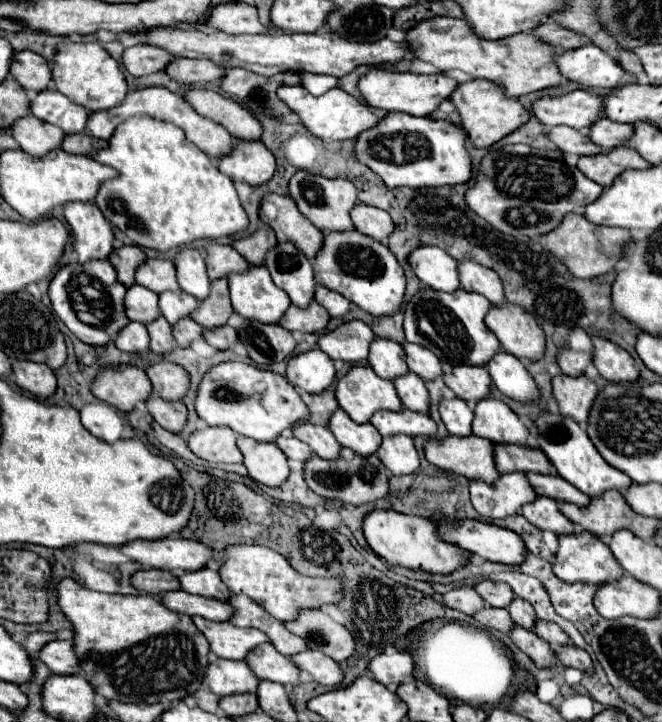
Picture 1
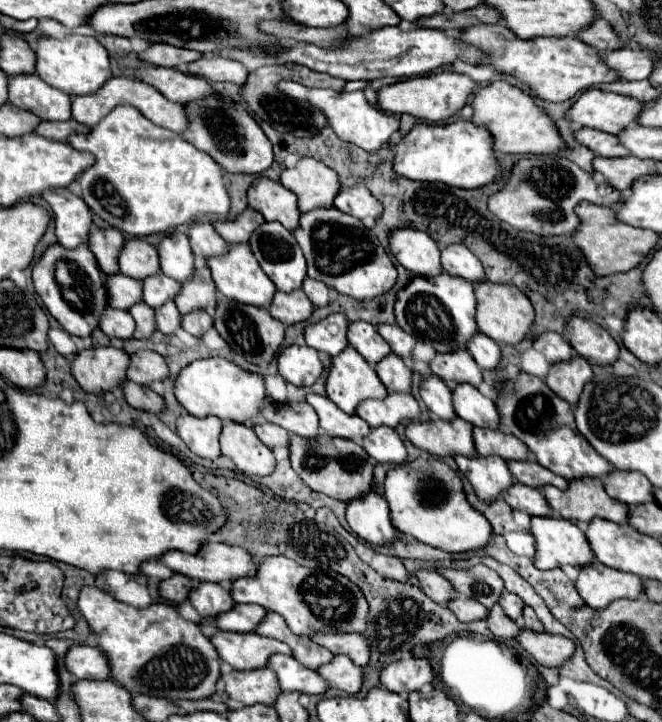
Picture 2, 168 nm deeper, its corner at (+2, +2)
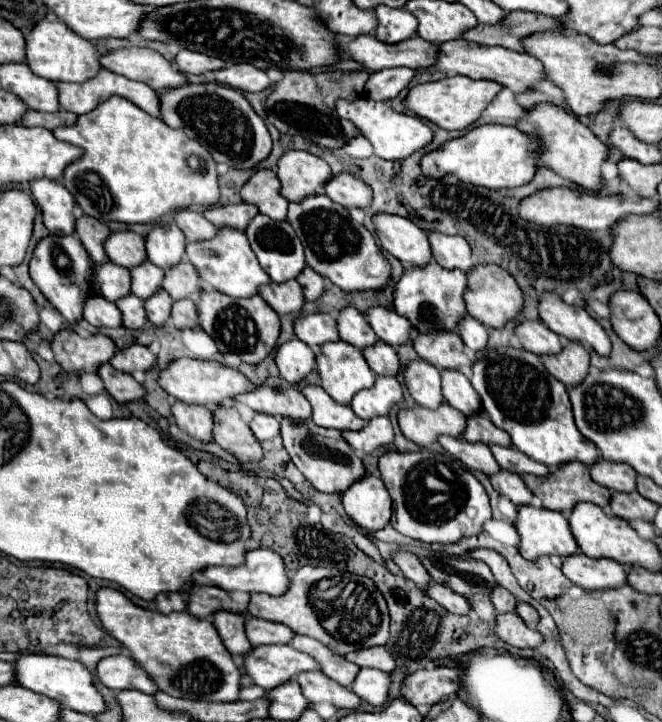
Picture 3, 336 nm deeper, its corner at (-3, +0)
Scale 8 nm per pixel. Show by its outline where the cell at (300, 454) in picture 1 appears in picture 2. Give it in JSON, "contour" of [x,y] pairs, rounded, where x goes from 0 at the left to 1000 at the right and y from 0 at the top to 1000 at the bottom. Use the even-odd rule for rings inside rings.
{"contour":[[[396,583],[385,590],[385,601],[411,625],[415,619],[437,623],[437,604],[434,596],[405,583]]]}

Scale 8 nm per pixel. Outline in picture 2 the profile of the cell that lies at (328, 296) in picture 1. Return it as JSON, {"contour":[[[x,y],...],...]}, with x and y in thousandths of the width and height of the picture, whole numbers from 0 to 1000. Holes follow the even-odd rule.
{"contour":[[[461,385],[458,391],[458,404],[464,413],[473,418],[473,424],[494,424],[497,421],[497,399],[488,391]]]}

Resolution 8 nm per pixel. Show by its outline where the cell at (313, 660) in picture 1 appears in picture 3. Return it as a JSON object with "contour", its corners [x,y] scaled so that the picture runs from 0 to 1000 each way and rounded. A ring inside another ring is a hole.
{"contour":[[[544,925],[544,931],[538,934],[538,942],[532,945],[532,958],[562,975],[562,978],[577,978],[586,967],[586,950],[589,950],[589,936],[565,928],[565,925]]]}

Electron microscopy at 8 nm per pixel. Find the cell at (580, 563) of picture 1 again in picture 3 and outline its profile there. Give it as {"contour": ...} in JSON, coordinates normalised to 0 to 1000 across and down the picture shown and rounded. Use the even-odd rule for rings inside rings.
{"contour":[[[785,701],[779,734],[785,740],[785,767],[795,776],[813,776],[816,770],[858,773],[876,765],[858,720],[846,709],[834,709],[810,701]]]}

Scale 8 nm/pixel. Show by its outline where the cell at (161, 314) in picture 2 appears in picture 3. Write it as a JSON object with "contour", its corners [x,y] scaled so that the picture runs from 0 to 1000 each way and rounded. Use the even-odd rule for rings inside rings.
{"contour":[[[239,402],[236,410],[230,410],[230,413],[224,413],[224,416],[218,418],[224,443],[227,443],[233,452],[248,452],[248,449],[254,449],[254,446],[257,446],[257,438],[260,438],[260,421],[263,421],[263,416],[254,410],[254,404]]]}

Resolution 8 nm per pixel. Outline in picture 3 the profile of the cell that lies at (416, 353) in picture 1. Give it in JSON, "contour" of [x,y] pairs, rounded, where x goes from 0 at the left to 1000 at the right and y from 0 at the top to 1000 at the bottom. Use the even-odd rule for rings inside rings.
{"contour":[[[565,424],[553,432],[556,446],[562,452],[562,457],[571,463],[571,468],[583,476],[589,476],[592,482],[604,482],[607,476],[619,474],[619,457],[622,452],[616,449],[616,443],[610,438],[601,438],[592,429],[583,429],[577,424]]]}

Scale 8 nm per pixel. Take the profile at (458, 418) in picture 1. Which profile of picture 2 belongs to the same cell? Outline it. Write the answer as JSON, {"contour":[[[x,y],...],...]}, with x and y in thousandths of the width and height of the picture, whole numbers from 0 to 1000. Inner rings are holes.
{"contour":[[[648,518],[636,526],[633,546],[654,576],[666,582],[687,579],[687,568],[681,562],[681,540],[669,526],[657,524],[657,518]]]}

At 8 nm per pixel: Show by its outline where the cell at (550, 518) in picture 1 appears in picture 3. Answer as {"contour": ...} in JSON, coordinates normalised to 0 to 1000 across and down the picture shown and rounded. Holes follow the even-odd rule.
{"contour":[[[755,651],[752,657],[740,659],[740,668],[752,684],[770,690],[779,701],[804,698],[804,693],[807,693],[807,684],[801,681],[801,676],[792,670],[792,665],[782,657]]]}

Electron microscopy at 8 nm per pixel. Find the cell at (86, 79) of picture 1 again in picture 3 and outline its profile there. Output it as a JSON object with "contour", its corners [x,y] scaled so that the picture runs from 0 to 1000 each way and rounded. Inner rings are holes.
{"contour":[[[63,25],[39,50],[39,86],[48,100],[60,108],[76,114],[115,114],[124,116],[127,111],[139,111],[145,100],[154,97],[151,75],[142,61],[118,47],[112,47],[97,30]]]}

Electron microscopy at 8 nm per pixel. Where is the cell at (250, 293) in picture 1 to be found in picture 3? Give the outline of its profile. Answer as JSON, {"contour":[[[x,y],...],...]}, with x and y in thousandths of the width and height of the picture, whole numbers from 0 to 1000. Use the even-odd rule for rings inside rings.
{"contour":[[[332,316],[326,330],[308,332],[308,335],[284,335],[281,338],[281,357],[296,368],[302,377],[302,385],[308,393],[320,396],[323,402],[344,407],[350,413],[378,413],[393,404],[393,396],[408,393],[408,382],[393,371],[375,330],[363,319],[347,319],[347,316]]]}

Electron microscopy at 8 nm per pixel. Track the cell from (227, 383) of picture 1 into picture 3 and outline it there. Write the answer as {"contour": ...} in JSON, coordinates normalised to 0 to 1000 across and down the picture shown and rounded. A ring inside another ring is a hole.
{"contour":[[[290,496],[263,499],[251,512],[242,515],[239,529],[266,554],[281,557],[281,560],[302,560],[308,565],[329,565],[329,562],[338,560],[338,554],[353,554],[353,548],[384,540],[381,529],[363,512],[344,510],[332,501],[290,499]]]}

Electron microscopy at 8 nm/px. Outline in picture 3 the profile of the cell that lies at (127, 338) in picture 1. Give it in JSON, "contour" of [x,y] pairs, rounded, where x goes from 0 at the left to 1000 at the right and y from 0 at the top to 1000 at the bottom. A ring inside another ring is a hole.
{"contour":[[[136,410],[127,418],[127,440],[145,454],[181,454],[181,432],[172,418],[157,416],[154,410]]]}

